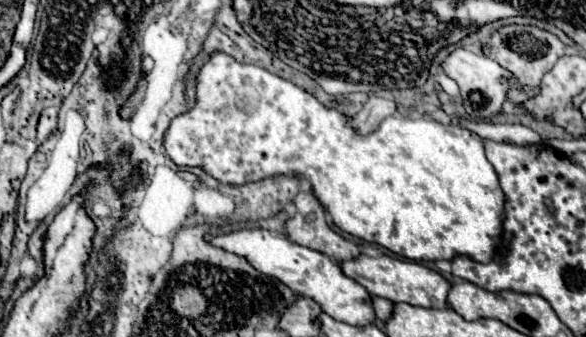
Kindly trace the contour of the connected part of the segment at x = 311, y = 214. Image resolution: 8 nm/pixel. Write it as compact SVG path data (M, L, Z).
M303 189L295 197L297 213L287 221L287 235L291 241L325 253L337 261L349 261L359 257L359 247L353 241L343 239L325 221L325 207L313 195L311 189Z

